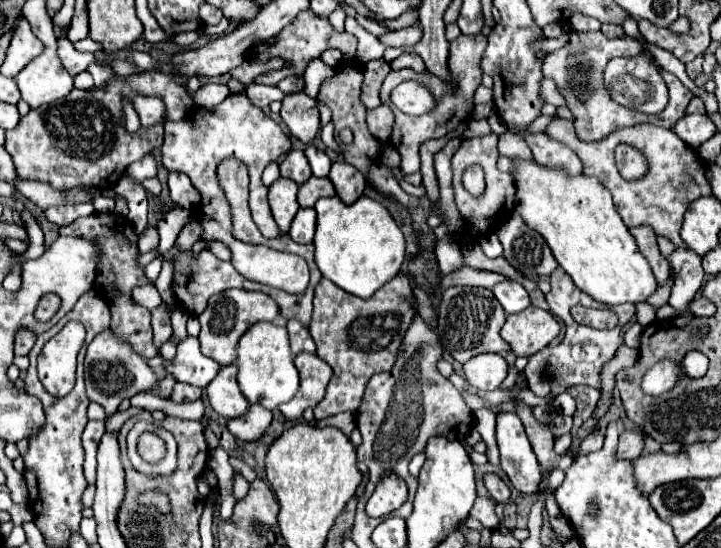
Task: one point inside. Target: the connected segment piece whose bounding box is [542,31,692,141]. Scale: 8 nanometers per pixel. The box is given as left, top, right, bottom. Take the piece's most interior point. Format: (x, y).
(577, 68)

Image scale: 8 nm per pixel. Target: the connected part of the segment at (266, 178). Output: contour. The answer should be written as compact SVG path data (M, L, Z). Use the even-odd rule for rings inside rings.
M272 161L266 169L264 169L264 175L262 175L262 181L264 181L264 185L266 187L270 187L276 179L280 177L280 171L278 171L278 163L276 161Z

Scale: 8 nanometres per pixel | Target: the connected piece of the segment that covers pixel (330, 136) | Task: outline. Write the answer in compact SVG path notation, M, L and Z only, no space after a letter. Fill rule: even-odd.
M332 121L322 127L320 135L322 135L322 141L326 143L326 147L330 147L330 149L334 149L334 151L340 151L340 145L334 141L334 125L332 125Z

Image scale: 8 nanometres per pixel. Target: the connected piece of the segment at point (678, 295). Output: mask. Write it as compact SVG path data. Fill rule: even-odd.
M676 249L672 255L666 257L666 261L674 273L674 285L668 303L674 309L686 313L688 303L694 299L704 279L700 257L690 249Z

